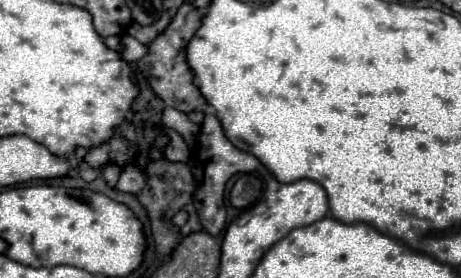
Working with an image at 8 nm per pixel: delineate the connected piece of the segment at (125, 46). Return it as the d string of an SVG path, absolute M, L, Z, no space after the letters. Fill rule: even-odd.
M122 35L122 49L120 49L120 57L126 61L126 63L134 63L138 61L140 57L144 57L148 53L148 47L138 43L134 37L130 35Z

